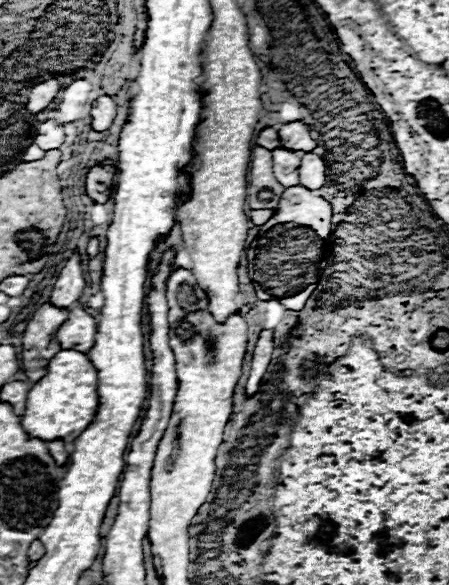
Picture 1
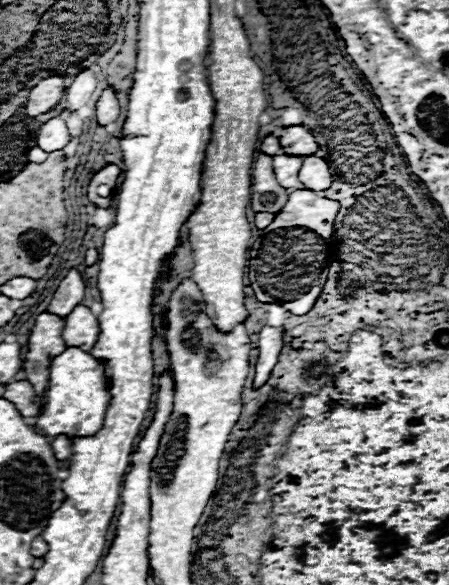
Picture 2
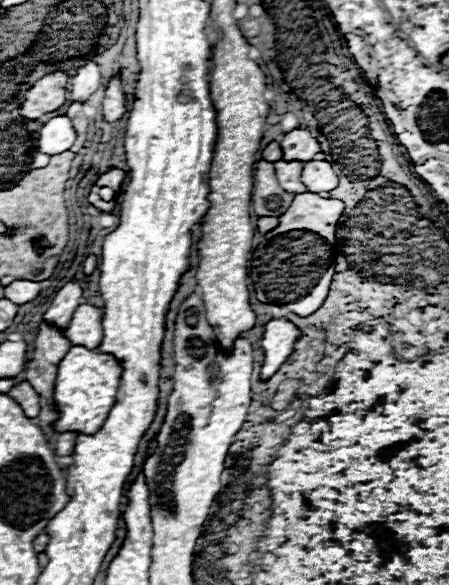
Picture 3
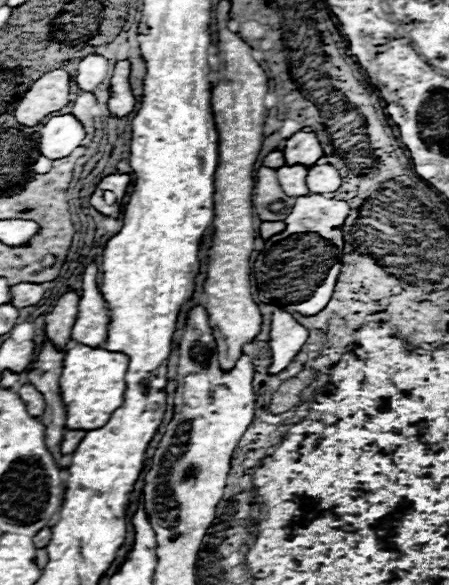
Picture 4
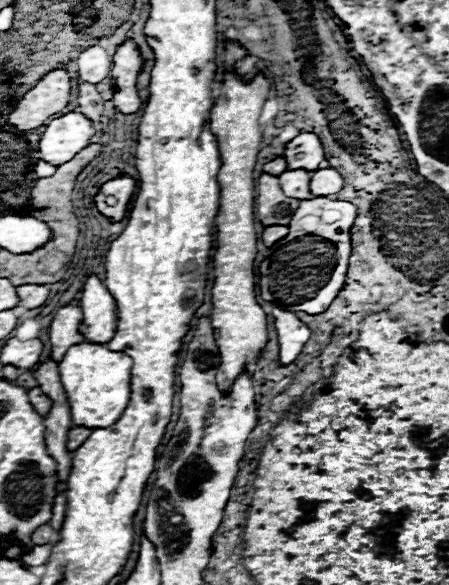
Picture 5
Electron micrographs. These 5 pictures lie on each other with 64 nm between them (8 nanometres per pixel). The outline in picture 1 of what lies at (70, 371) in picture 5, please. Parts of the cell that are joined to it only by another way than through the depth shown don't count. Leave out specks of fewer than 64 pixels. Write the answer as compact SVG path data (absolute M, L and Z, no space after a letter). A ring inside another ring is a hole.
M60 350L48 364L48 374L44 376L44 380L36 382L28 394L26 400L26 414L22 416L24 426L28 428L28 432L32 432L32 436L40 436L42 440L54 440L54 438L62 438L64 442L72 442L76 440L86 428L88 424L94 422L94 416L98 414L98 406L100 406L100 396L98 396L98 372L94 368L94 364L86 358L84 352L78 350Z

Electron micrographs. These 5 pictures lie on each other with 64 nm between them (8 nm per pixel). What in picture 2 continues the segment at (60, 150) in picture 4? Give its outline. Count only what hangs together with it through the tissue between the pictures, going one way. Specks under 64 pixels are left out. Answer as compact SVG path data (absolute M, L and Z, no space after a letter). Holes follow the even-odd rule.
M52 118L46 124L42 124L42 128L38 130L38 146L44 152L56 152L62 150L68 142L70 142L70 134L68 134L68 126L62 118Z

